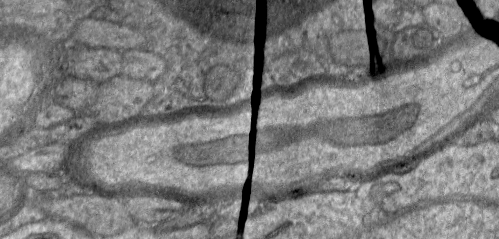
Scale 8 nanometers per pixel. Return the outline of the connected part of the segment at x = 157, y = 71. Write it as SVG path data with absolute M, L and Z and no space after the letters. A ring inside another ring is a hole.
M147 48L121 52L123 53L121 75L155 82L166 70L165 59Z

